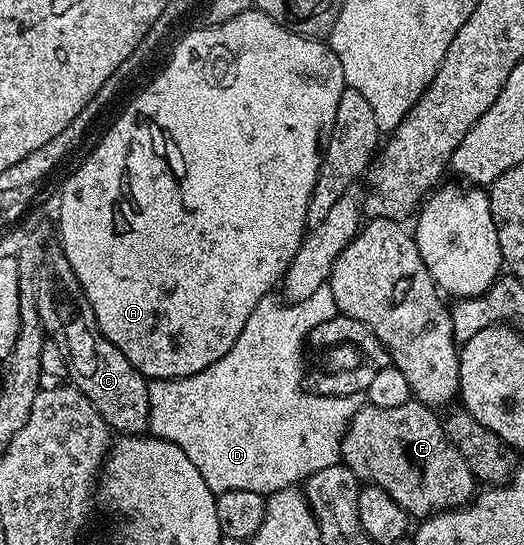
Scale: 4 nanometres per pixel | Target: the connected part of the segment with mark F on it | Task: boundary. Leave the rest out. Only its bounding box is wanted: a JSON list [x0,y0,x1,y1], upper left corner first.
[340,398,475,518]

